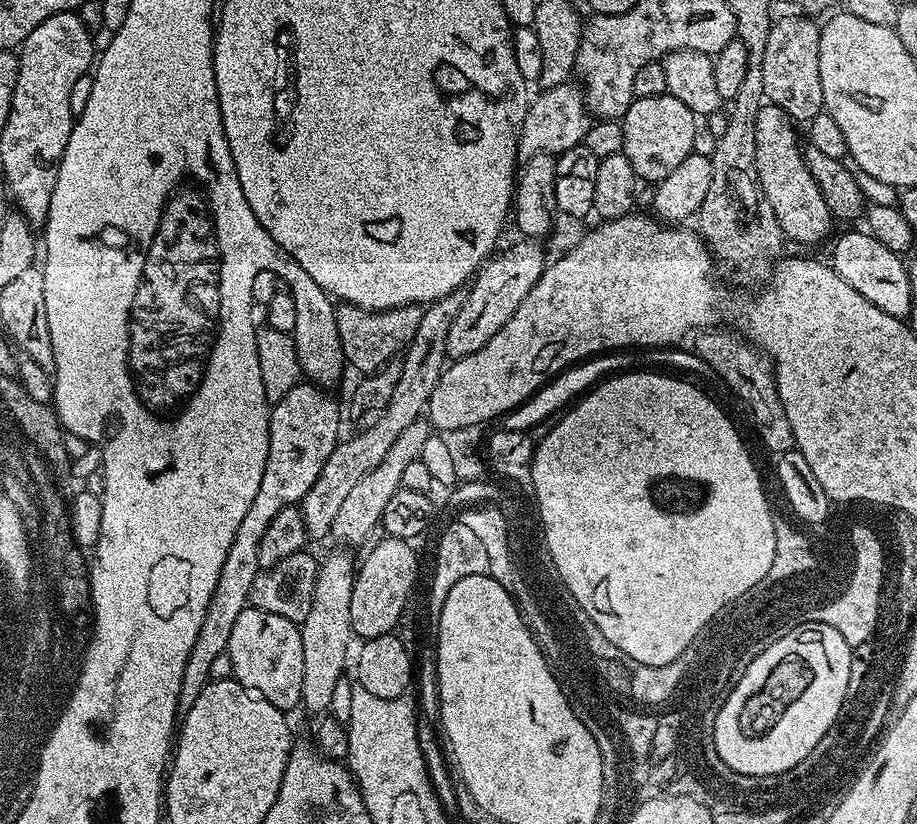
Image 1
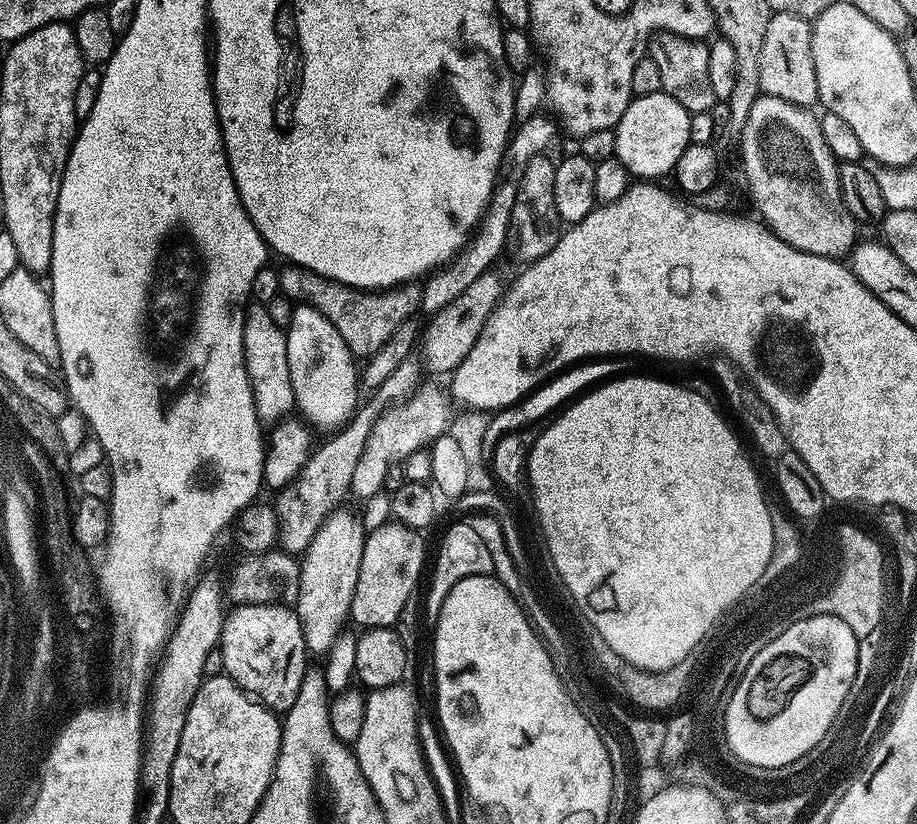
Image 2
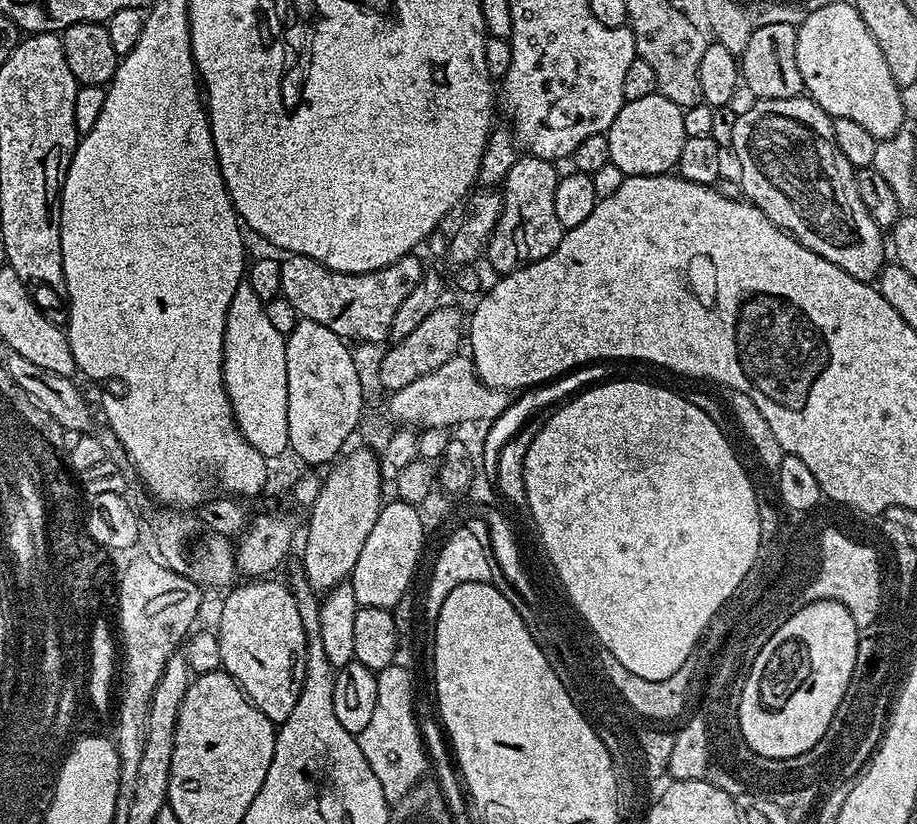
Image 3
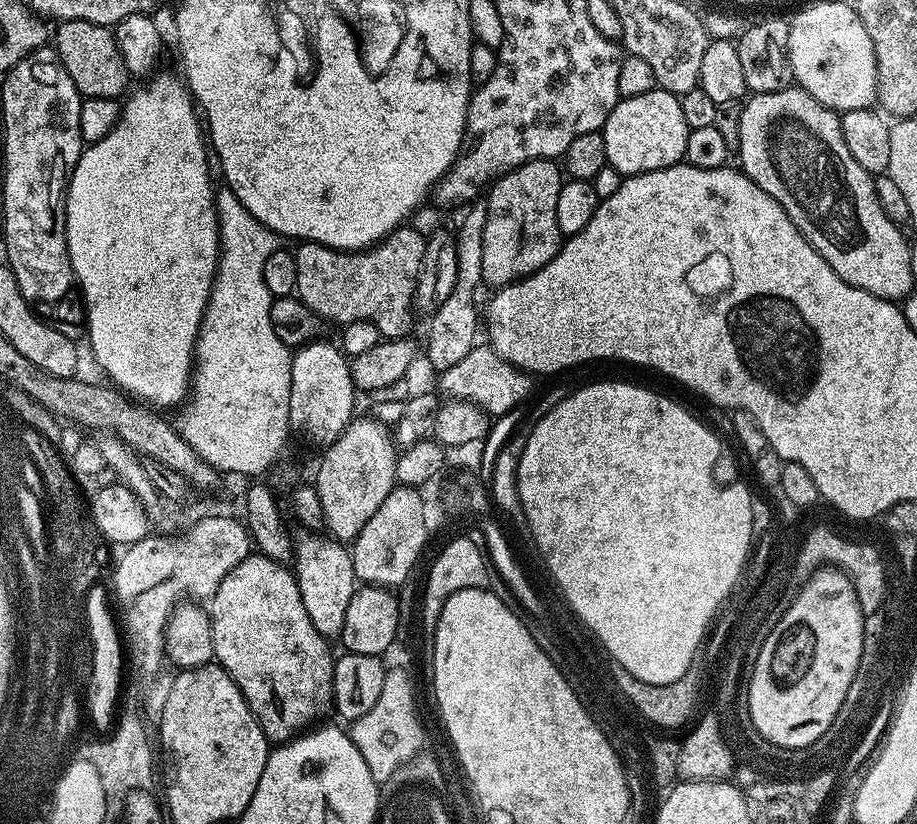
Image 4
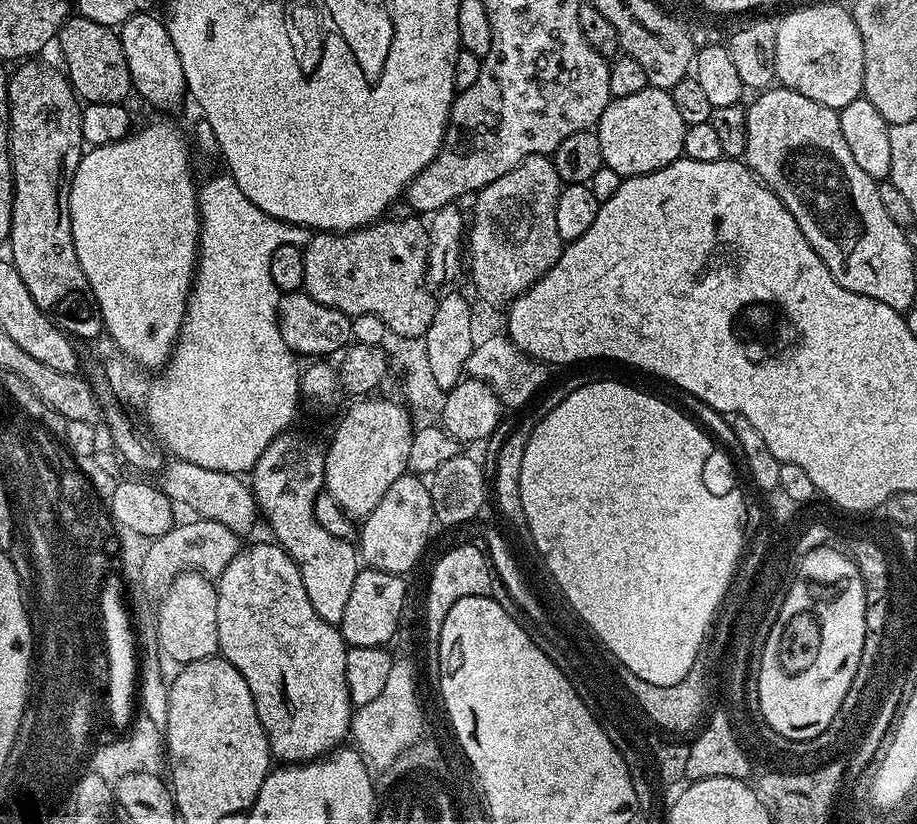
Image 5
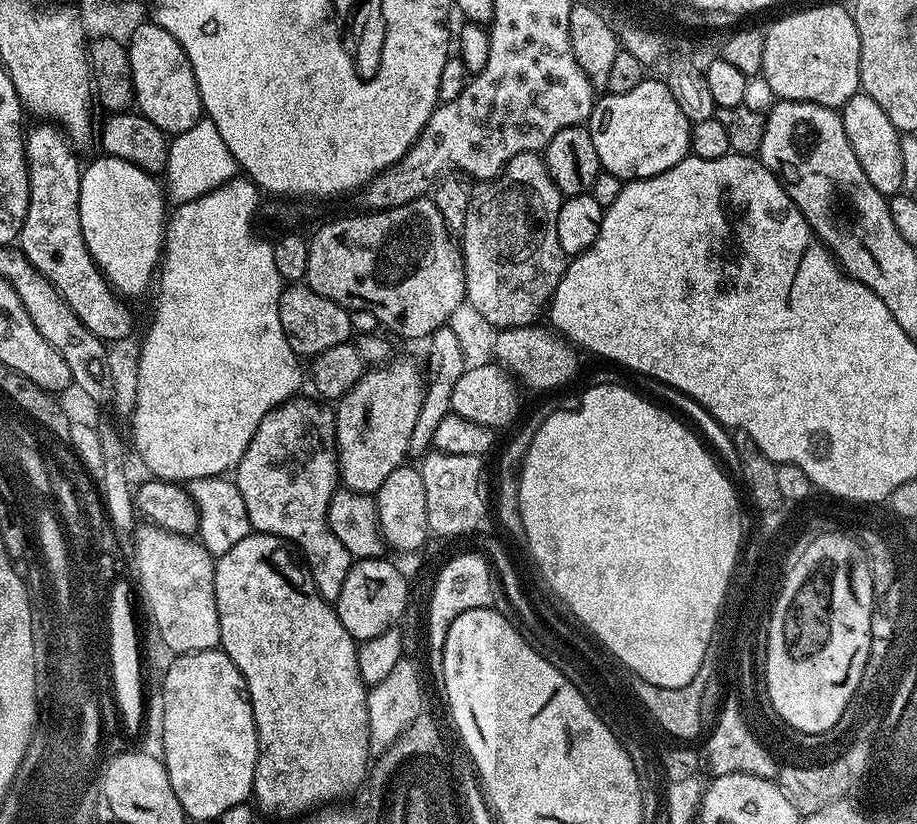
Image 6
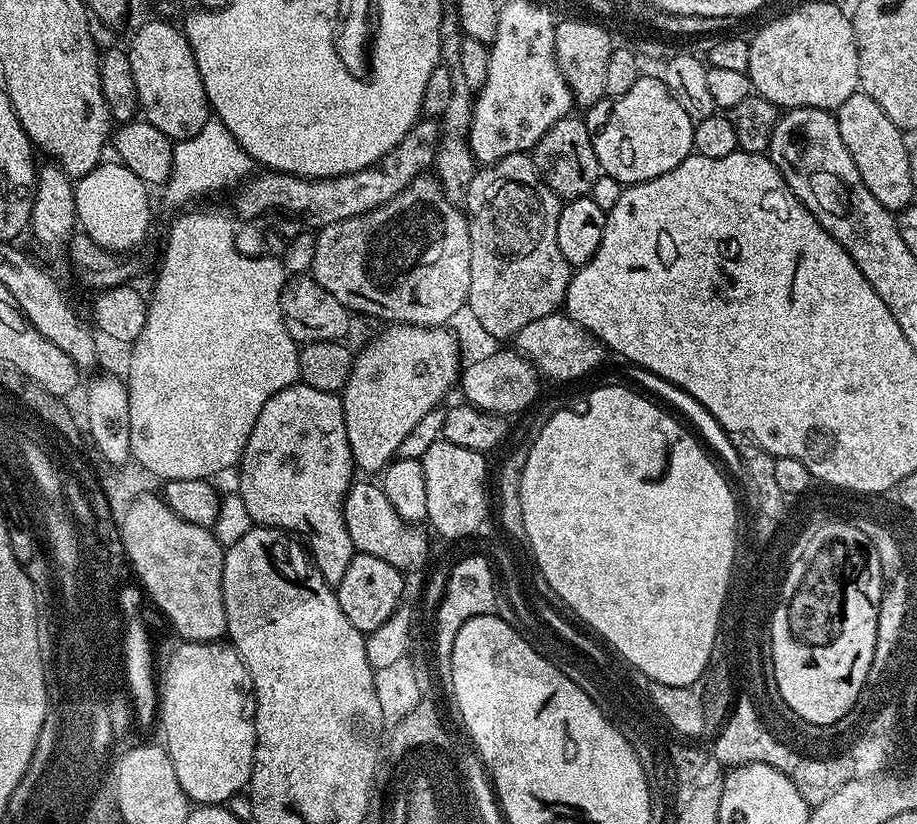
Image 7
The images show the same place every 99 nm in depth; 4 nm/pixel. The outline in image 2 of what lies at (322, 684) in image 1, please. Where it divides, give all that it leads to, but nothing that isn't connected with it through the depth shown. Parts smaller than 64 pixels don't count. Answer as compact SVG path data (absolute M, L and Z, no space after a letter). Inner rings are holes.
M341 506L329 513L318 534L299 561L300 581L294 593L294 611L304 631L304 646L311 653L327 654L343 631L352 611L352 599L358 586L358 570L362 566L362 550L366 531L359 515Z

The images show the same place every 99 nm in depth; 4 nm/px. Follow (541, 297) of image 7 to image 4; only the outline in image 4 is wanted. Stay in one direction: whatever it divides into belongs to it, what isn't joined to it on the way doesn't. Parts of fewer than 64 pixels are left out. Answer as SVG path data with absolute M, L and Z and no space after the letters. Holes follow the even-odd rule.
M531 160L503 173L487 189L488 217L482 241L481 276L485 285L513 284L556 257L562 243L558 226L558 190L561 183L562 168L556 160Z

